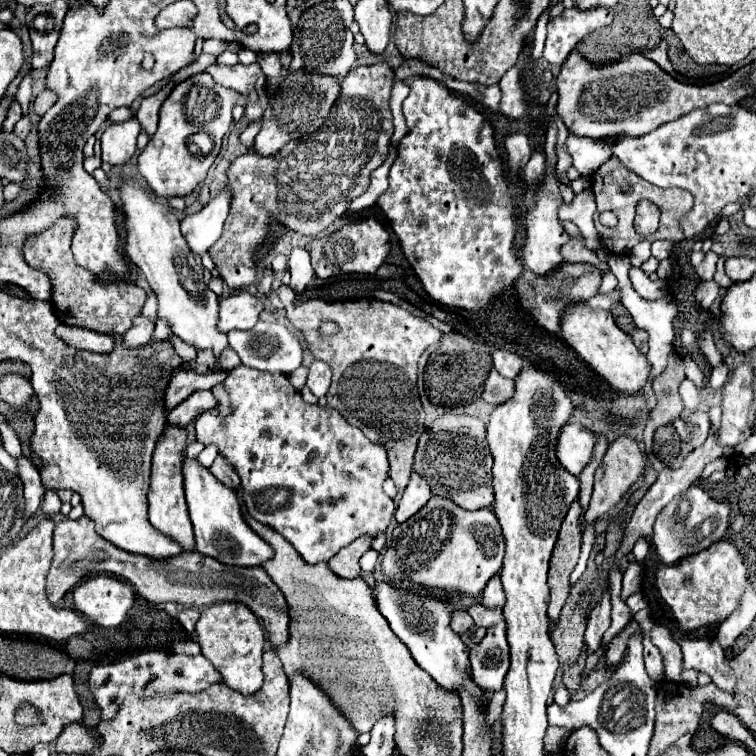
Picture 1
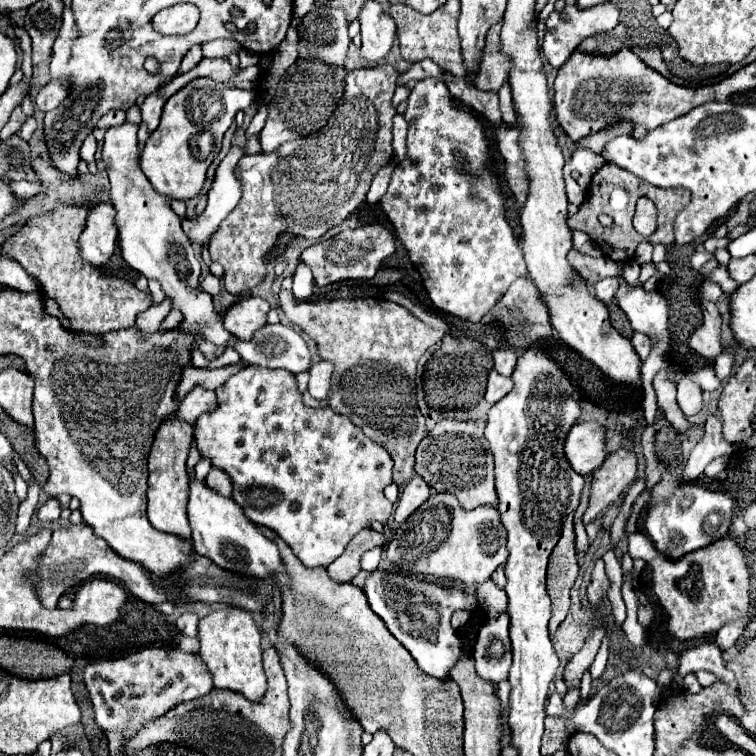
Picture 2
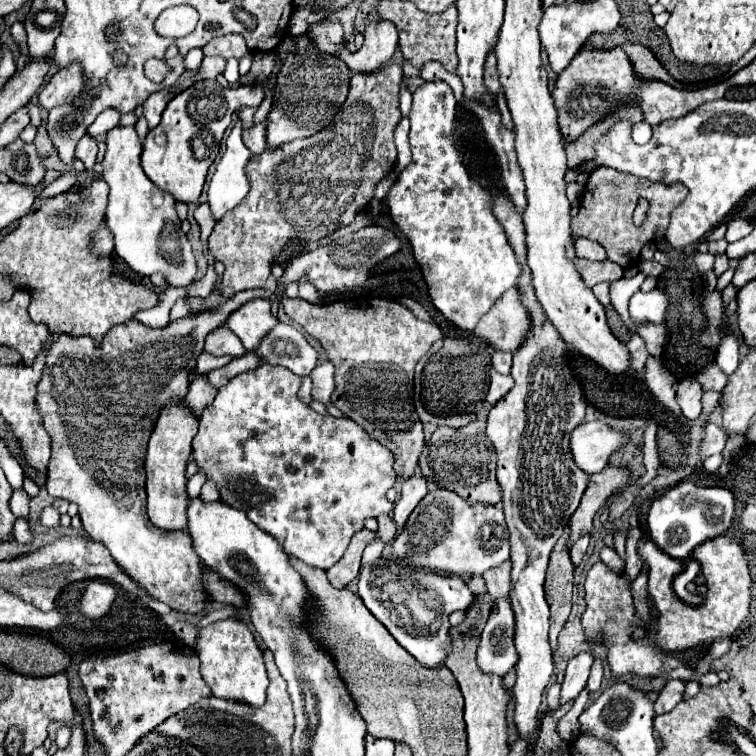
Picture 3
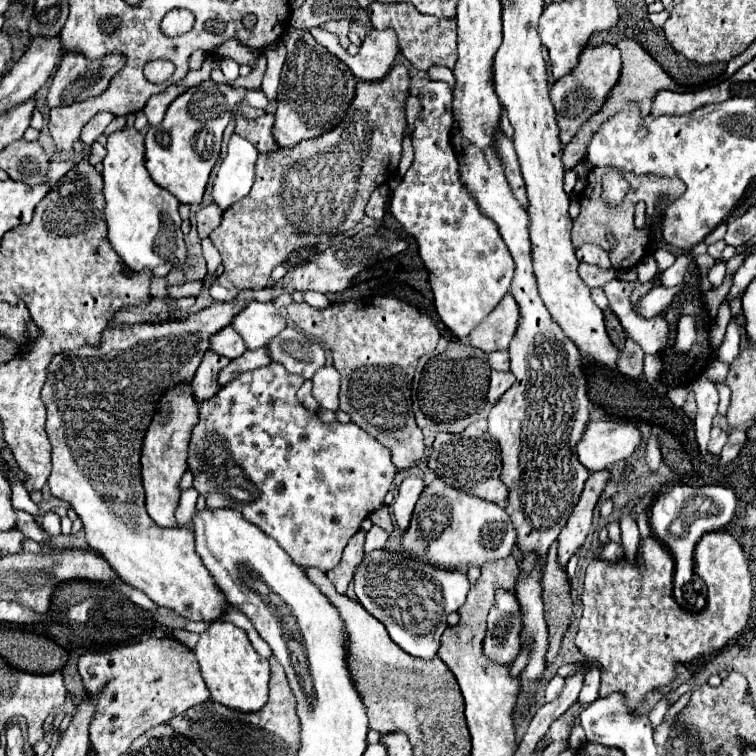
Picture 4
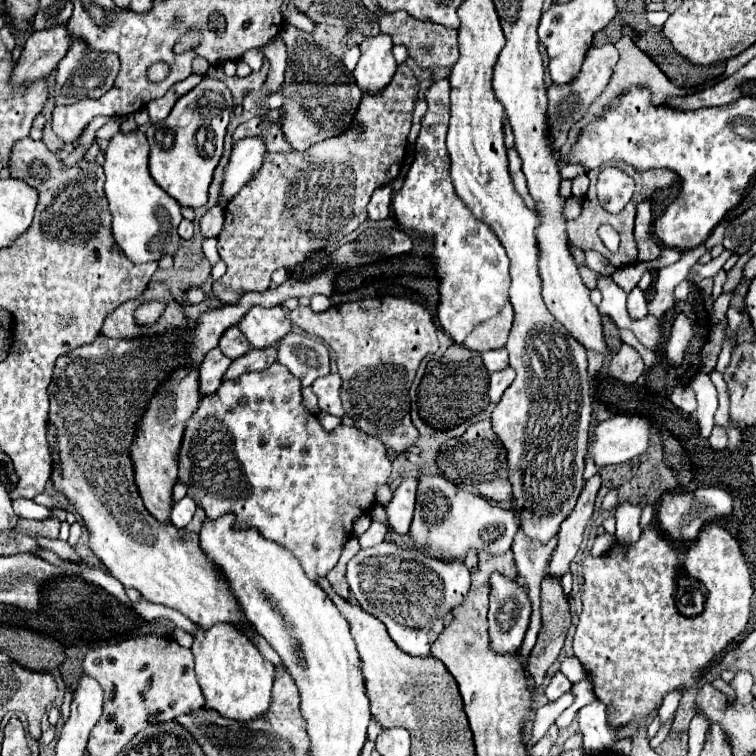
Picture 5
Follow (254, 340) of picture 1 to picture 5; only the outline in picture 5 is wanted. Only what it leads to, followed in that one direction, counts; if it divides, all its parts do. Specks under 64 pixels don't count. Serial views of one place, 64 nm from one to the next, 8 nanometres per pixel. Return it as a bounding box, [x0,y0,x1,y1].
[278,332,330,388]

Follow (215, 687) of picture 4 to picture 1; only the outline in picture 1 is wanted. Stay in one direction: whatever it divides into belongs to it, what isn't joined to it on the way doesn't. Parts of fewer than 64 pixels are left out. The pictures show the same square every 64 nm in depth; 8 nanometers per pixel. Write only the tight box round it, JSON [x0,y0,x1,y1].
[196,602,266,696]

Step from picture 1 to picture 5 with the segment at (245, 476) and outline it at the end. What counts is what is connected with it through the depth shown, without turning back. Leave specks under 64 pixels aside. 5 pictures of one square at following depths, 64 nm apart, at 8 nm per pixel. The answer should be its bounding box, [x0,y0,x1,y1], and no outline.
[178,362,392,582]

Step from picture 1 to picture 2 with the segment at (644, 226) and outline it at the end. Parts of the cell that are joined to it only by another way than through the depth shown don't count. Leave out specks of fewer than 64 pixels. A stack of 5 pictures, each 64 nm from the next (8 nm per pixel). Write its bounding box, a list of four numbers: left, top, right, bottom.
[634,198,656,236]

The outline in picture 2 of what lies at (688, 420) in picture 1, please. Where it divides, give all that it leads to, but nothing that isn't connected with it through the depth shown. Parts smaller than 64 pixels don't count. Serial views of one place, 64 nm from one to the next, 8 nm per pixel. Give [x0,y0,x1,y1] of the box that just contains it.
[652,370,692,434]

